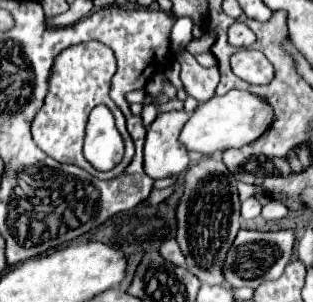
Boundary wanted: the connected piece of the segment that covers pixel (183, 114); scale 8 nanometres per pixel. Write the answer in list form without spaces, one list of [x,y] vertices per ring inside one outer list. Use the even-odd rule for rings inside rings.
[[[169,111],[159,113],[149,125],[145,139],[145,173],[151,179],[173,177],[189,167],[189,155],[177,139],[187,119],[187,111]]]

